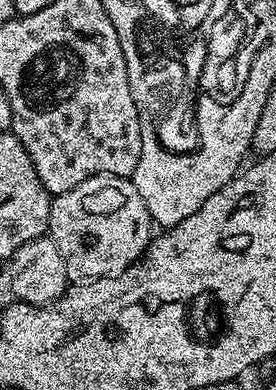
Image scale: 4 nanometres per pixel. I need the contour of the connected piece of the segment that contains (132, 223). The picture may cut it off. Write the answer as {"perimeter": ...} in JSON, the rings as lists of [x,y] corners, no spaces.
{"perimeter":[[[95,175],[53,198],[47,234],[66,261],[69,280],[87,281],[120,275],[140,262],[154,238],[154,224],[131,178]]]}

